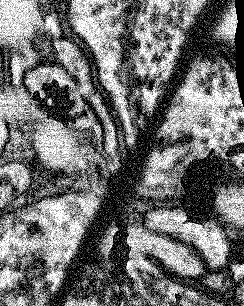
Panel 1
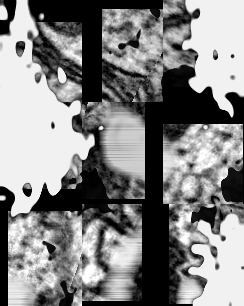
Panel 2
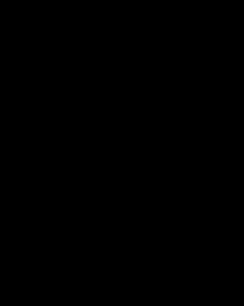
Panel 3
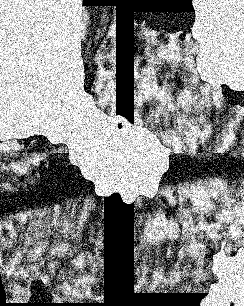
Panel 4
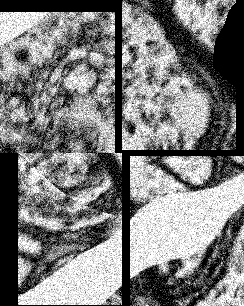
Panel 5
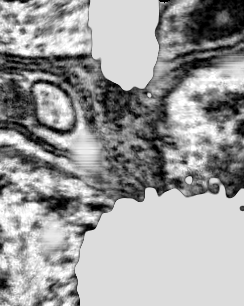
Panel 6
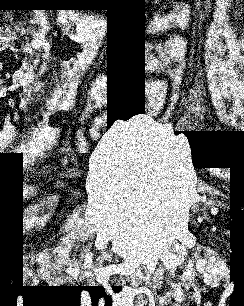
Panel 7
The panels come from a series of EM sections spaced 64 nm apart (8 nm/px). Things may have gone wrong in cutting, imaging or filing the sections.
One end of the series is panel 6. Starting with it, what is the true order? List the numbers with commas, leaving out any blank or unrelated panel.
6, 1, 4, 5, 2, 7

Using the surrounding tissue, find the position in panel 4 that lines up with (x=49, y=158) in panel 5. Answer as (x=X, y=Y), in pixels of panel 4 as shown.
(x=167, y=131)

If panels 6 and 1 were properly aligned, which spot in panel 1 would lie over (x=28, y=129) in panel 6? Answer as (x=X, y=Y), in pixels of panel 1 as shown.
(x=94, y=90)

